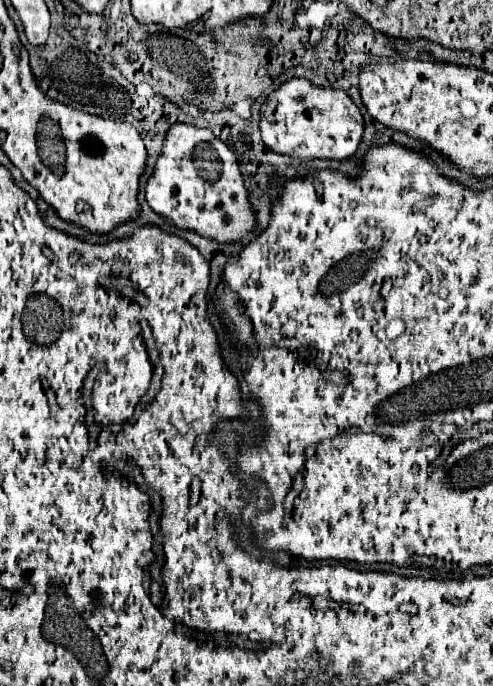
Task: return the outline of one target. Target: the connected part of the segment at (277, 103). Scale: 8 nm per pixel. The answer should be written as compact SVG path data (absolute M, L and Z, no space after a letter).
M291 78L267 96L261 106L263 142L277 154L299 160L347 160L359 150L363 138L361 110L343 90L317 88L305 78Z

